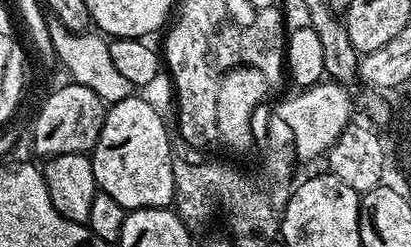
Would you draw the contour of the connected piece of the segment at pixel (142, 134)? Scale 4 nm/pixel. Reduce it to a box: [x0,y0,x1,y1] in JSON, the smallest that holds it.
[91,96,174,211]

